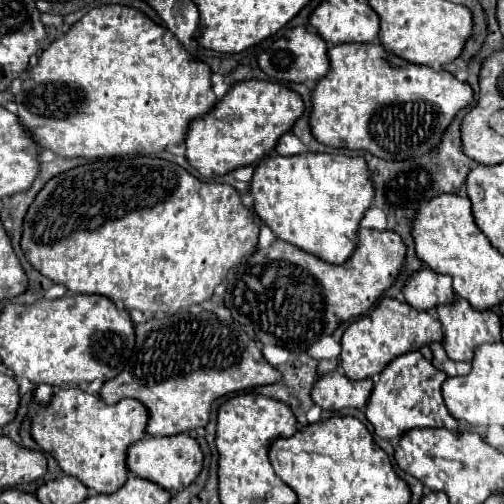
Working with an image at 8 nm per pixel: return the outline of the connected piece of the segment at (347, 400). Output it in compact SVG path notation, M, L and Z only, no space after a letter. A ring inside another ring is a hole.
M331 371L313 385L311 399L325 411L339 411L343 407L365 407L371 389L371 379L351 381L339 371Z

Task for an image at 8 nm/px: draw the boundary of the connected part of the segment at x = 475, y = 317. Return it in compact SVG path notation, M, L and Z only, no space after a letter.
M459 297L453 299L451 305L437 305L435 311L443 327L443 349L453 361L471 361L475 347L481 343L501 341L501 317L493 311L479 311Z

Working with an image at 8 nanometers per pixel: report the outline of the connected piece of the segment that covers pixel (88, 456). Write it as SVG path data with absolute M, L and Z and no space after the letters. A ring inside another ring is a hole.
M69 387L53 393L45 411L31 419L31 437L43 451L55 457L63 473L77 477L93 493L113 493L127 479L127 447L145 437L145 425L147 409L137 399L105 405L97 395Z

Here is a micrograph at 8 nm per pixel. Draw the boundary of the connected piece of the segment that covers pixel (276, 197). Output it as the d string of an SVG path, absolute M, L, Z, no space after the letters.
M301 153L291 157L269 155L255 165L255 173L249 187L253 195L253 209L259 219L275 233L277 239L283 239L305 253L311 253L327 263L345 263L355 247L357 229L363 213L371 207L373 187L371 177L367 175L367 165L363 157L347 155L325 155L325 153Z

